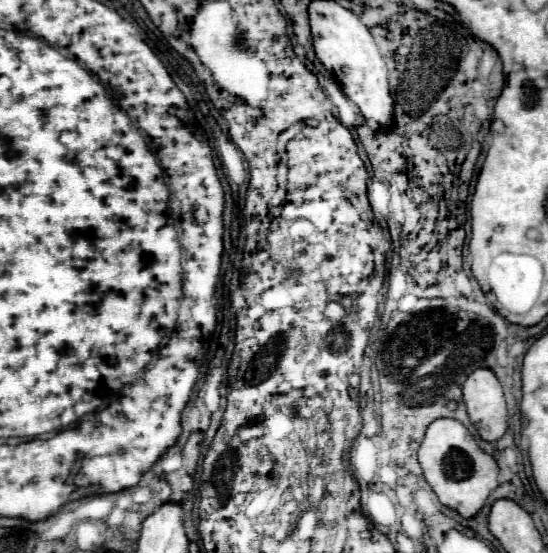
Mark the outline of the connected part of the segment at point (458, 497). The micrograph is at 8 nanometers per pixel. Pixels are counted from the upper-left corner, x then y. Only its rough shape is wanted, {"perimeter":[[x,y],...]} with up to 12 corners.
{"perimeter":[[456,419],[430,423],[426,481],[462,517],[500,485],[498,463]]}

